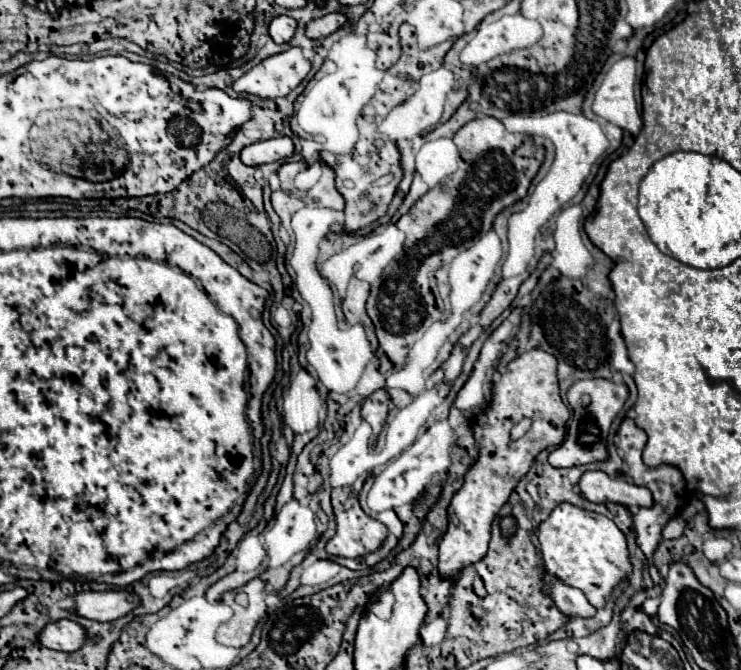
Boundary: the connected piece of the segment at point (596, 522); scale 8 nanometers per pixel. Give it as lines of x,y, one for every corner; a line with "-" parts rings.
574,504
556,506
538,528
538,540
546,572
586,594
594,608
602,608
612,588
632,572
626,538
622,530
602,514
582,510

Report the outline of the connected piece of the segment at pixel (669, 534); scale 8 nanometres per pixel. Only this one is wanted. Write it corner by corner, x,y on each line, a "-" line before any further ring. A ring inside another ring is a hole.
680,515
671,518
662,531
664,539
679,538
685,529
685,521

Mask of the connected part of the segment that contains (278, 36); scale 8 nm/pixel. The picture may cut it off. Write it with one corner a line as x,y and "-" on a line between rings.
280,14
280,16
276,16
276,18
270,22
268,30
270,30
270,36
272,36
272,40
274,40
276,44
284,44
284,42
288,42
288,40
294,36
296,20
290,18
290,16
286,16
286,14

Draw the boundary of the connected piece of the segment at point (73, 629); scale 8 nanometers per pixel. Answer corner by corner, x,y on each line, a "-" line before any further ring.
72,620
50,622
38,634
40,644
44,644
46,648
52,648
52,650
62,650
62,652
78,650
84,644
84,638
86,638
84,628

